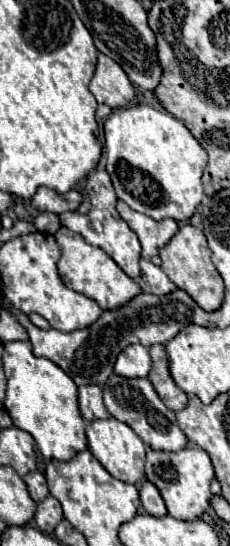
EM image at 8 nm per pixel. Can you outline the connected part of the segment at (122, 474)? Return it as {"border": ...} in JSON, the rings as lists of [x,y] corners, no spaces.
{"border":[[[113,417],[91,421],[87,427],[87,441],[89,441],[89,451],[119,481],[137,483],[139,479],[145,477],[145,443],[135,435],[135,431],[129,425]]]}

